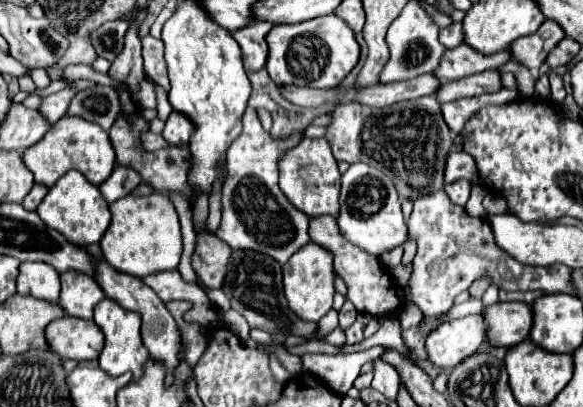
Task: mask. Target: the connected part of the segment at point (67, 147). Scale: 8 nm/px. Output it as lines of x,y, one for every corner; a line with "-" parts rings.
65,115
63,119
59,119
57,125
49,129
49,133
45,135
45,139
41,139
41,143
35,143
33,147
29,147
29,151
23,151
23,161
35,175
35,183
47,187
51,187
69,169
77,169
87,177
87,181
91,181
93,185
101,185
115,167
115,151
109,133
97,127
97,123

